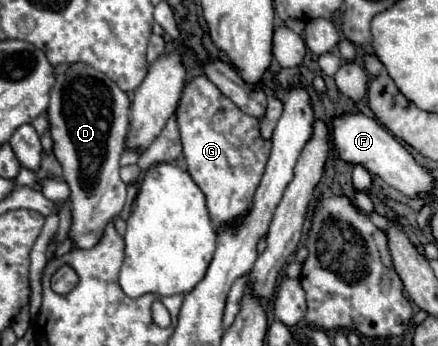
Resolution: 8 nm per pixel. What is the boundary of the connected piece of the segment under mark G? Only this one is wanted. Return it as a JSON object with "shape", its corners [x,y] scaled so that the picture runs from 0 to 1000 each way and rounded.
{"shape":[[[450,217],[422,246],[404,309],[404,361],[427,494],[473,575],[486,650],[532,645],[573,604],[578,558],[614,460],[619,408],[596,402],[591,350],[559,332],[468,217]]]}

